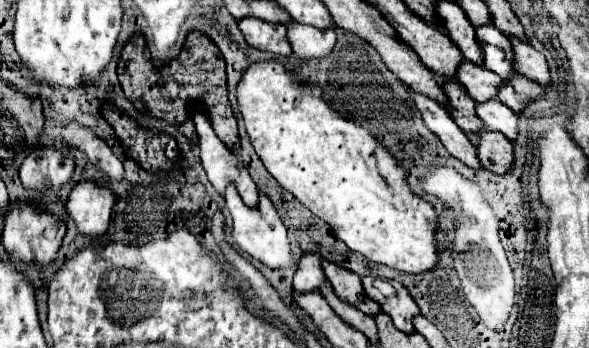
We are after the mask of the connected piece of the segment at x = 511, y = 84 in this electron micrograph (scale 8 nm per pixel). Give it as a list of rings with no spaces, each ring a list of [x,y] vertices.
[[[513,72],[511,78],[505,80],[505,84],[497,90],[497,98],[515,112],[521,112],[529,100],[535,100],[539,96],[543,96],[541,86],[525,80],[525,76],[521,76],[519,72]]]

